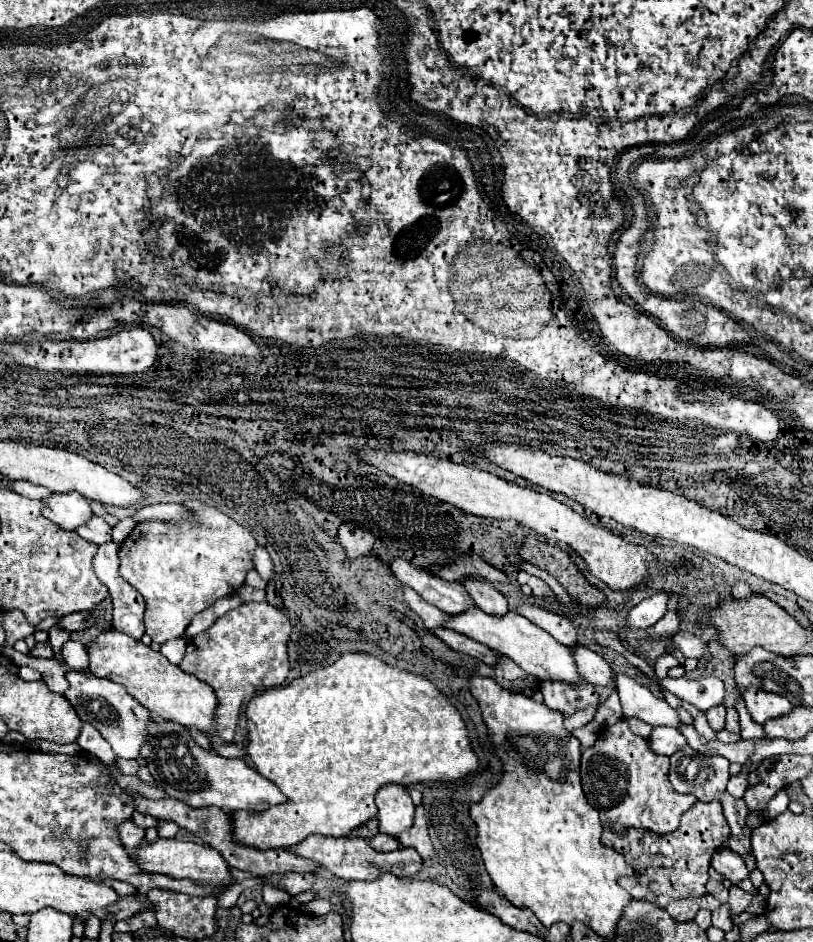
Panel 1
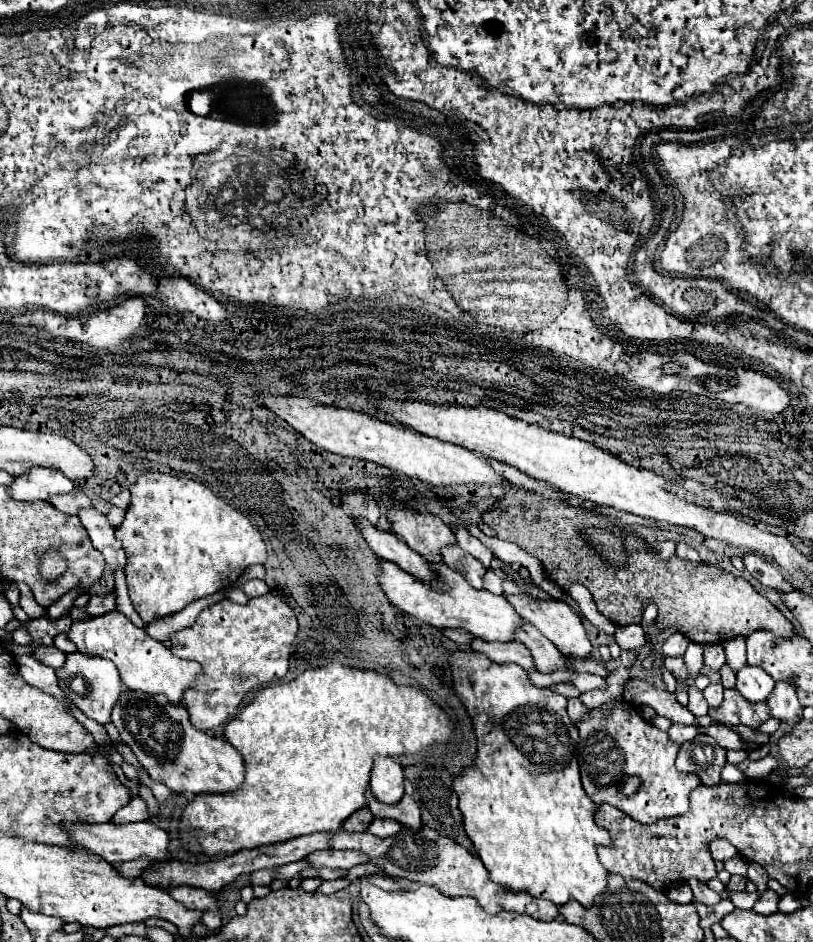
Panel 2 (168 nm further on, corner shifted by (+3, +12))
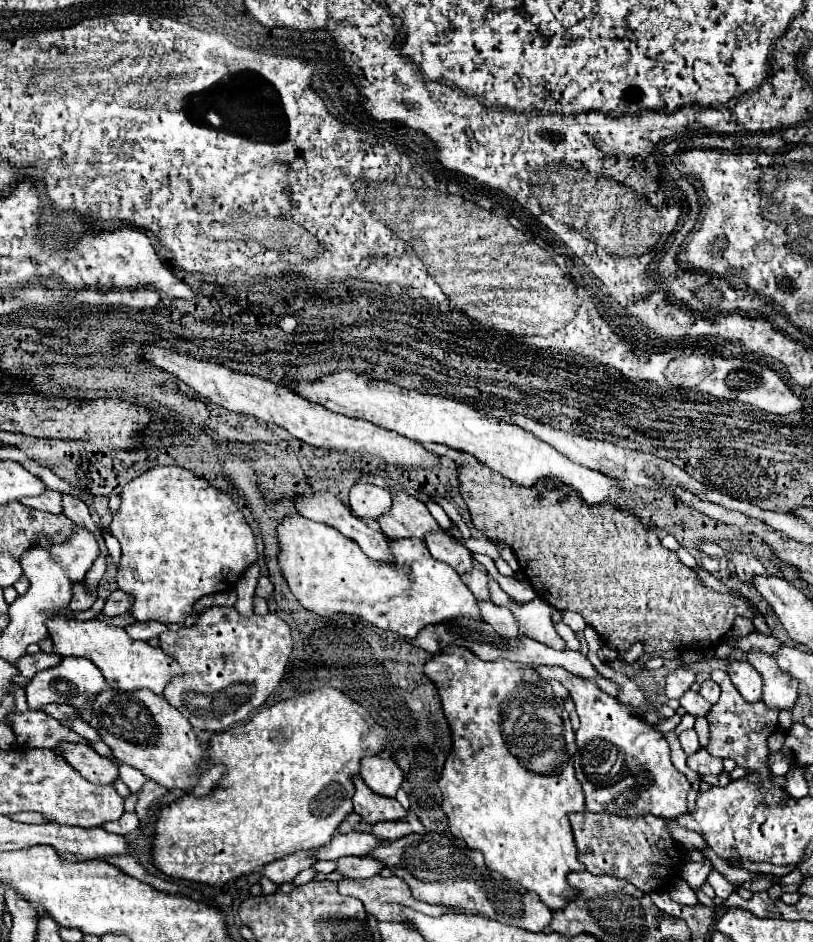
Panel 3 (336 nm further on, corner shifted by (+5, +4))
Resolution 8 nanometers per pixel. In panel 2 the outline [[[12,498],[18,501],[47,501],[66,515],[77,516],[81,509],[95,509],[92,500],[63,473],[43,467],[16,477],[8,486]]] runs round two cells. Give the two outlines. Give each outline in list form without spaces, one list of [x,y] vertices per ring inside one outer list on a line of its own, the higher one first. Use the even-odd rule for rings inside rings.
[[[33,467],[8,486],[12,498],[27,502],[49,502],[51,496],[70,493],[74,489],[74,482],[63,473],[43,467]]]
[[[74,489],[70,493],[54,495],[50,497],[49,503],[66,515],[77,516],[81,509],[95,509],[92,500],[80,489]]]

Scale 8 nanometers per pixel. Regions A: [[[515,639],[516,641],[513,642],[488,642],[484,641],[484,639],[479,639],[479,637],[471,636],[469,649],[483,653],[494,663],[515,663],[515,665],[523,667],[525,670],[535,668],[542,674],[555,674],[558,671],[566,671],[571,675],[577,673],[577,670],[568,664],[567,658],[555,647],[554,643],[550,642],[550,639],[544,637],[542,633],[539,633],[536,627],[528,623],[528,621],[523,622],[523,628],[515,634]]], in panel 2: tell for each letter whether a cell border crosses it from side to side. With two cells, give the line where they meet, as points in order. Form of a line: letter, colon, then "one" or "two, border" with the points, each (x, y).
A: two, border (516, 641), (521, 642), (529, 651), (535, 667)

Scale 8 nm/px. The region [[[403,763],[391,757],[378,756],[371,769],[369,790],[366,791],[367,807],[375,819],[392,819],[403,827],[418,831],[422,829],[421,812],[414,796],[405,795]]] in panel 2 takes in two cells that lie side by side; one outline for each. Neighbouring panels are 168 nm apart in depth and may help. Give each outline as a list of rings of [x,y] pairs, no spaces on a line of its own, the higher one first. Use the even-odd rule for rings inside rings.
[[[378,756],[371,769],[369,790],[386,805],[394,805],[405,795],[403,763],[391,757]]]
[[[370,790],[366,791],[367,807],[374,815],[375,819],[392,819],[403,827],[409,827],[418,831],[422,829],[421,812],[414,796],[403,795],[402,799],[394,805],[380,803]]]

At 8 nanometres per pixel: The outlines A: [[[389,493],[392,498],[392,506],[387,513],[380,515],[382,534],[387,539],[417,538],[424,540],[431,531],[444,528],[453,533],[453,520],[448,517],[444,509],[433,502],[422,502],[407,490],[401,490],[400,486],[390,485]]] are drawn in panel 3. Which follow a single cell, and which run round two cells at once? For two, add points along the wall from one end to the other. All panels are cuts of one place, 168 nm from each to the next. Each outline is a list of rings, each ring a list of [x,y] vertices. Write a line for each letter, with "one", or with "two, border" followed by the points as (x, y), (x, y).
A: two, border (425, 502), (427, 510), (441, 527)

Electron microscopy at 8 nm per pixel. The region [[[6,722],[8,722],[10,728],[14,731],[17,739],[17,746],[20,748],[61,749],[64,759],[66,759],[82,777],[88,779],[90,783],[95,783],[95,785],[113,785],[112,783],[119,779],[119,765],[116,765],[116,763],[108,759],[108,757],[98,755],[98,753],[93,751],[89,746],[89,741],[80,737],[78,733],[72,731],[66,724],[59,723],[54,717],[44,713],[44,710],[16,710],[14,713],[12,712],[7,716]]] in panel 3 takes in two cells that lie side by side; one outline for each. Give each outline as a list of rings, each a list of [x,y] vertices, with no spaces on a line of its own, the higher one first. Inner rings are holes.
[[[15,711],[10,713],[6,722],[12,728],[20,748],[54,749],[62,743],[89,744],[66,724],[59,723],[51,715],[42,711]]]
[[[62,743],[57,748],[62,750],[64,759],[90,783],[113,785],[119,779],[119,765],[108,757],[98,755],[89,744]]]

